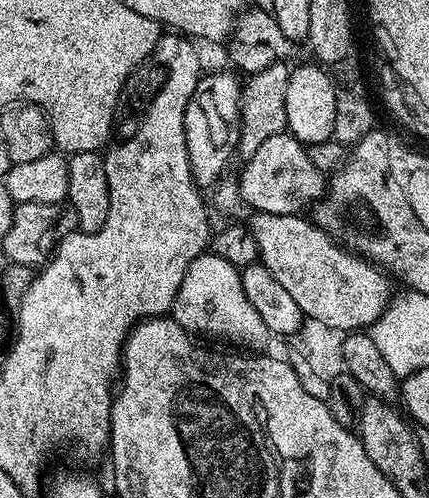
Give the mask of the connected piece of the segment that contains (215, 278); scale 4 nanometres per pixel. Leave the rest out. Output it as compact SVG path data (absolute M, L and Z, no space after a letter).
M213 252L201 254L199 258L192 260L188 272L184 272L184 280L180 280L180 292L176 292L174 297L172 317L184 327L187 334L191 336L203 334L206 338L219 338L222 342L231 342L234 345L231 347L234 348L262 346L266 338L271 337L270 329L266 327L264 320L260 320L256 308L252 308L248 296L244 296L244 284L239 267L228 264L228 260Z

